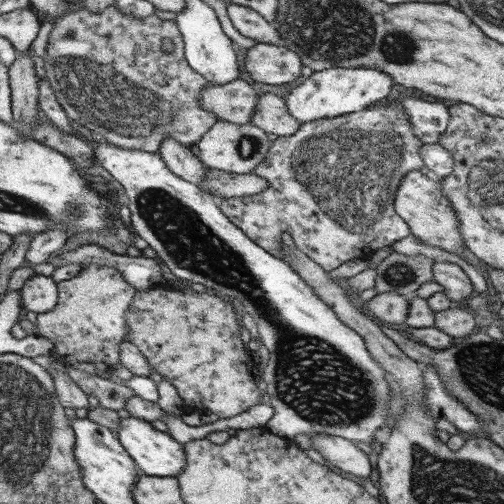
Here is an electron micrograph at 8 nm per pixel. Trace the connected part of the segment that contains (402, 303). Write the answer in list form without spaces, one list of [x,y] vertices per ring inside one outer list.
[[[382,292],[364,302],[367,313],[371,312],[376,319],[388,322],[393,326],[401,326],[408,311],[409,296],[396,292]]]

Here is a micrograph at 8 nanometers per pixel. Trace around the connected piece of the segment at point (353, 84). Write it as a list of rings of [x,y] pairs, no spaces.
[[[328,68],[312,72],[299,86],[286,97],[289,112],[300,123],[311,123],[312,120],[335,118],[363,110],[377,102],[383,102],[394,93],[391,78],[383,72],[369,68]]]

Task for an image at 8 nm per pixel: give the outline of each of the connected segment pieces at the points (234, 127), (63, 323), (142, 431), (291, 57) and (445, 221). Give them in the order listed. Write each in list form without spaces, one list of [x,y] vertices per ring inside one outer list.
[[[218,120],[213,128],[196,144],[200,159],[211,169],[237,174],[253,173],[256,166],[263,163],[272,150],[274,142],[269,140],[269,133],[251,122],[246,125],[233,124]]]
[[[97,263],[82,265],[83,270],[71,280],[58,283],[60,300],[57,306],[49,312],[37,315],[37,326],[40,336],[53,341],[53,356],[63,365],[71,365],[79,370],[89,372],[92,375],[105,377],[113,375],[117,370],[117,364],[122,364],[120,359],[120,346],[128,340],[132,327],[128,324],[128,312],[131,310],[136,289],[115,267],[108,267]]]
[[[133,415],[122,418],[116,434],[120,437],[125,450],[136,461],[136,465],[141,468],[141,472],[145,476],[178,478],[188,467],[188,454],[185,451],[185,445],[179,444],[167,432],[161,432],[161,430],[153,428],[153,424],[147,419],[140,419]]]
[[[257,43],[248,49],[245,68],[253,81],[263,85],[282,85],[297,80],[302,61],[297,52],[286,45]]]
[[[418,170],[407,171],[396,186],[393,206],[409,228],[409,235],[415,236],[420,243],[434,246],[459,255],[463,252],[464,242],[459,233],[458,220],[449,201],[441,194],[440,181],[430,174],[423,175]]]

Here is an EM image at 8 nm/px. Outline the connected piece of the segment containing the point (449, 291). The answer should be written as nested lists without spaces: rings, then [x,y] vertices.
[[[434,262],[432,280],[442,286],[442,292],[450,301],[460,302],[475,294],[469,278],[455,264]]]

